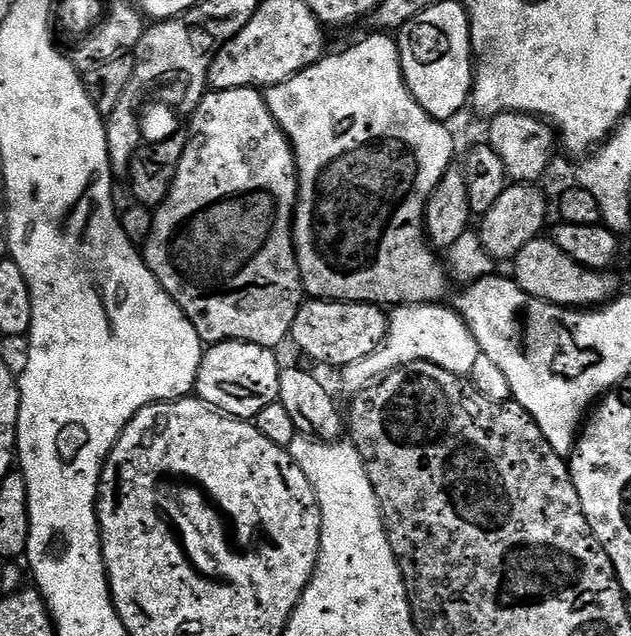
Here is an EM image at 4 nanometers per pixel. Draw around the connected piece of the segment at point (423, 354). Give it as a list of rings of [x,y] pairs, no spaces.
[[[439,303],[396,306],[390,312],[383,344],[363,361],[353,361],[353,365],[342,368],[343,383],[348,387],[348,392],[361,391],[406,363],[435,363],[454,375],[470,376],[473,361],[477,361],[481,354],[479,346],[458,311],[443,306]]]

